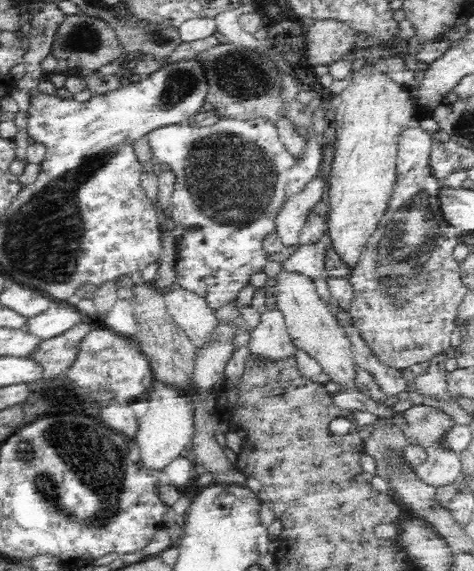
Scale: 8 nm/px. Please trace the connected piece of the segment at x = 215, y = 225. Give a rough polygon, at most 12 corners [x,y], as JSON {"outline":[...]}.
{"outline":[[220,117],[145,136],[175,172],[176,285],[214,310],[264,272],[322,133]]}

